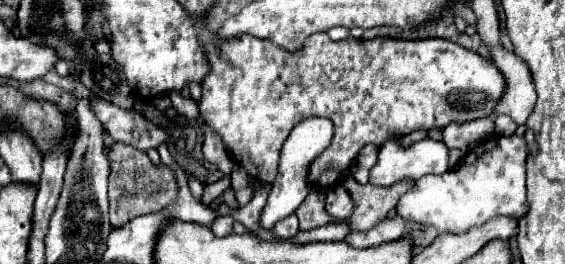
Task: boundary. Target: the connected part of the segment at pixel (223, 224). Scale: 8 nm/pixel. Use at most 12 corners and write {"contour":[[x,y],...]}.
{"contour":[[230,215],[216,219],[210,229],[216,235],[232,233]]}

